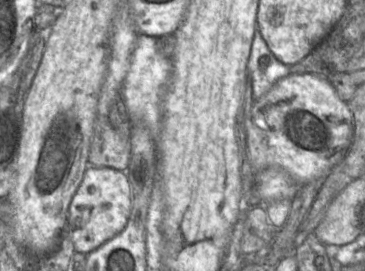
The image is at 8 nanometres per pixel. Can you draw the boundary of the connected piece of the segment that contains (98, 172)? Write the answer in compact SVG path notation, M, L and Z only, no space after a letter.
M87 166L68 211L67 229L75 251L87 255L119 234L127 224L131 205L131 188L125 172Z

